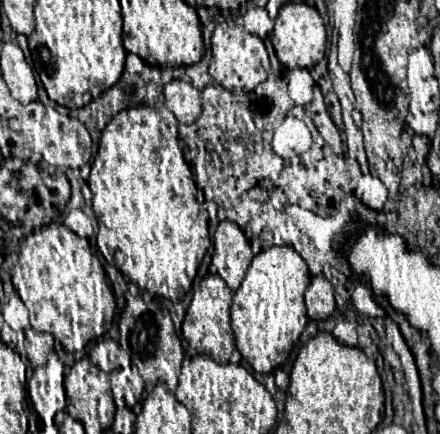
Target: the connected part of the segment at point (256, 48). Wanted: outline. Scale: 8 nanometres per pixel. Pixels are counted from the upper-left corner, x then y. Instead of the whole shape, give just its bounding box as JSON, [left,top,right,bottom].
[210,20,270,94]

